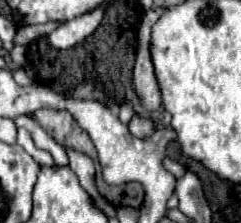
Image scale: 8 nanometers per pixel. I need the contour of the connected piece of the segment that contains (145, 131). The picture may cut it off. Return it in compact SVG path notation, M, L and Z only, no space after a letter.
M135 114L133 120L131 120L131 124L129 124L129 130L137 138L139 136L151 136L153 134L153 122L149 118L143 118L143 116Z

